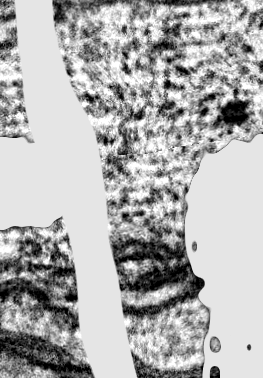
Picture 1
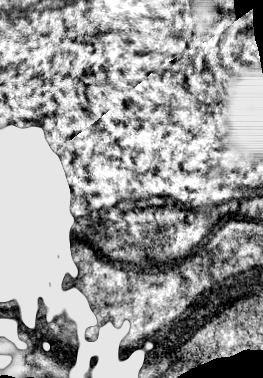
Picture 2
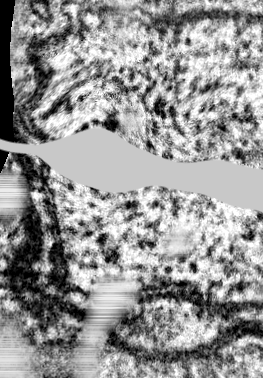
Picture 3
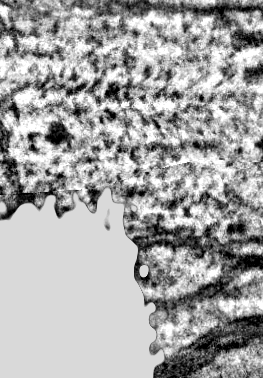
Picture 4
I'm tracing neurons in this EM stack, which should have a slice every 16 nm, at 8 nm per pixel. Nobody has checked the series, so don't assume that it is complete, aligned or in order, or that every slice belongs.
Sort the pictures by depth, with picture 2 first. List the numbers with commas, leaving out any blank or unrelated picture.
2, 3, 4, 1

